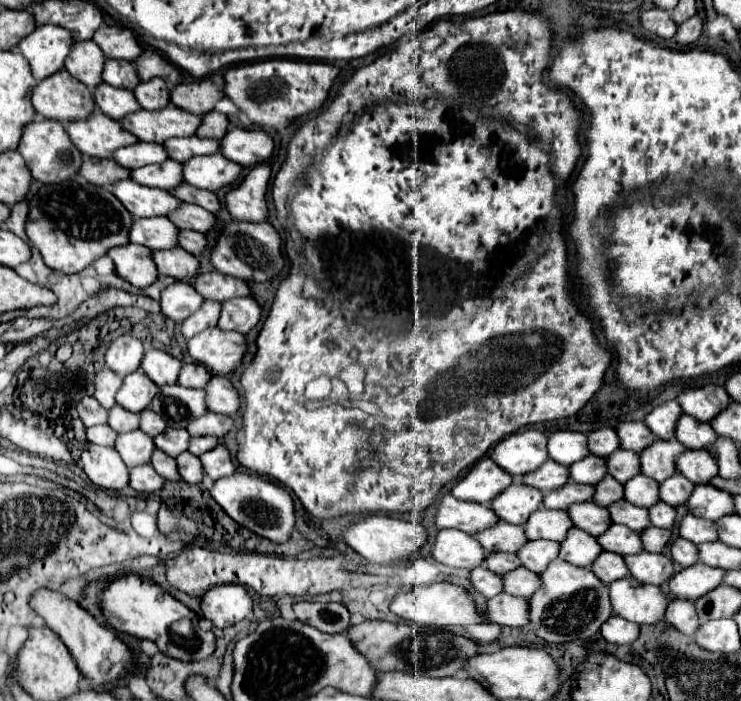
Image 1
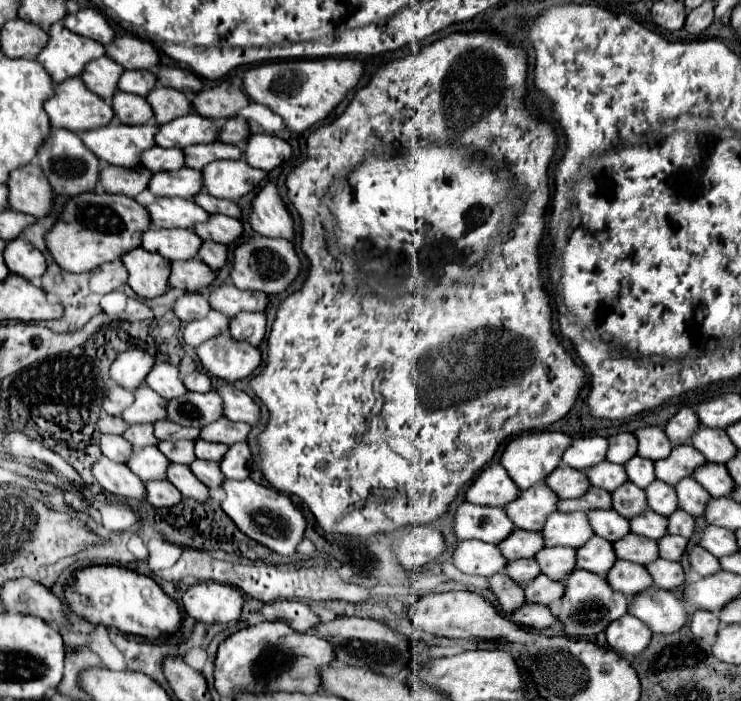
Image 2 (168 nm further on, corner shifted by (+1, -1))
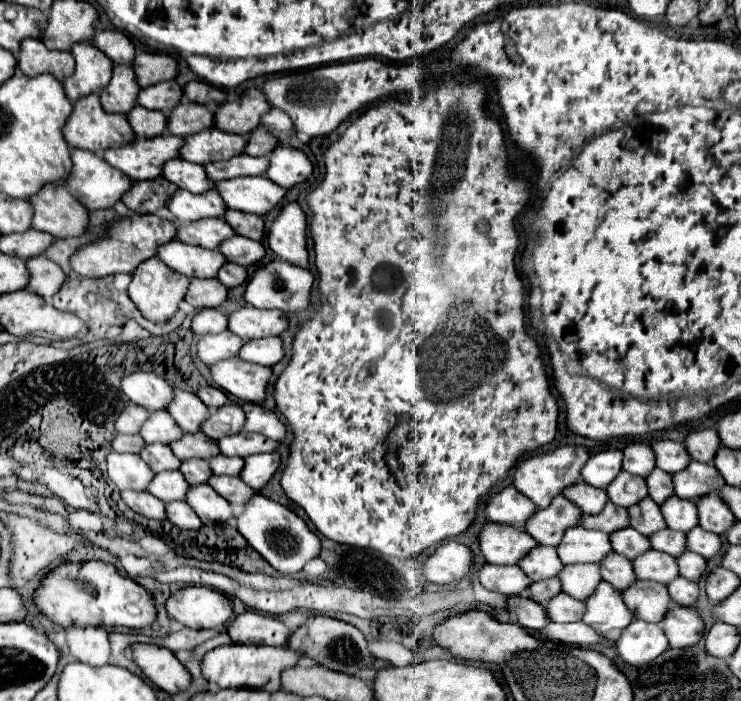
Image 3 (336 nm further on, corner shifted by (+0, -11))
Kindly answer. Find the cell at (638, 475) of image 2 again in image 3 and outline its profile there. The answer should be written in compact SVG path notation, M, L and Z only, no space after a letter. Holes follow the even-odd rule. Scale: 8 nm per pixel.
M655 468L647 478L647 488L649 488L649 496L657 502L663 504L665 498L669 498L673 494L673 482L671 482L671 474Z

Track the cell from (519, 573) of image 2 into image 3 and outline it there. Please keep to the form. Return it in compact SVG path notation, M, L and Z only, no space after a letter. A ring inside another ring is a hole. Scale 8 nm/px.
M549 578L549 580L539 580L539 582L531 582L529 588L529 598L533 598L539 604L545 604L545 600L553 598L555 594L561 592L561 582L559 578Z

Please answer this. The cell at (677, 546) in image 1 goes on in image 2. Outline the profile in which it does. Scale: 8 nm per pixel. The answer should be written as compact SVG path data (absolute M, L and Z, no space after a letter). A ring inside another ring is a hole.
M694 546L688 556L690 556L692 570L696 570L700 576L712 576L712 574L722 570L720 562L708 550L704 550L702 546Z

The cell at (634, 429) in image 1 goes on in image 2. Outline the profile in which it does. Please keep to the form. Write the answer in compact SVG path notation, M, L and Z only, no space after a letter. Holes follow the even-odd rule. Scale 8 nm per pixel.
M646 426L636 430L634 434L638 438L638 456L642 458L662 460L672 452L672 444L668 442L668 436L660 426Z

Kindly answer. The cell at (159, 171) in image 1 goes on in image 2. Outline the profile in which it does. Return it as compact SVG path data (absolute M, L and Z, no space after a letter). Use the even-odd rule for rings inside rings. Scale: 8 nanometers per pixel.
M180 168L176 172L158 172L152 176L150 192L158 198L192 200L204 186L200 170Z

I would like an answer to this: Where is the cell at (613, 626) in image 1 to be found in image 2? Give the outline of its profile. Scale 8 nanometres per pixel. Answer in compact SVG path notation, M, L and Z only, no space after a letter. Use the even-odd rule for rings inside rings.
M632 614L620 616L606 630L608 646L620 654L640 654L652 638L652 630Z

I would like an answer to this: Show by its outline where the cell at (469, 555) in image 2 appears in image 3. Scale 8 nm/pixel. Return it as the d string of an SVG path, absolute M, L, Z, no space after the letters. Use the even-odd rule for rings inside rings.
M489 562L477 568L477 576L479 576L479 582L487 590L499 592L503 596L521 594L527 590L531 582L519 566L499 566L499 564L489 564Z

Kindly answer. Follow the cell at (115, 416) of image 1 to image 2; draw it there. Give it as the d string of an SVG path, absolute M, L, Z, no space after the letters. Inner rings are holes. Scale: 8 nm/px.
M134 424L122 434L134 448L146 448L146 446L158 446L158 438L154 436L152 424Z

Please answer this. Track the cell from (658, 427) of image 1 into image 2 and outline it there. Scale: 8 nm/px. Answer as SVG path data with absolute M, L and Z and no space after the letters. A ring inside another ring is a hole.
M682 408L664 426L664 432L668 434L672 446L678 446L678 444L690 444L692 442L692 436L696 434L698 428L700 428L700 420L696 418L696 414L690 408Z

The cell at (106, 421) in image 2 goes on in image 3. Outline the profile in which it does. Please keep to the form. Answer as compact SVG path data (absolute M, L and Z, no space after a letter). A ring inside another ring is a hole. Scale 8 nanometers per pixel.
M117 434L113 440L111 440L111 448L115 452L139 452L141 448L145 446L143 438L137 436L137 434Z

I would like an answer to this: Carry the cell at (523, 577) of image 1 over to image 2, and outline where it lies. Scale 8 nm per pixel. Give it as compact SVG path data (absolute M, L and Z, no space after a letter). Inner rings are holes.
M540 574L540 578L534 578L524 590L526 590L528 604L550 606L552 602L556 602L556 600L560 600L564 596L564 586L560 582L550 580L544 574Z

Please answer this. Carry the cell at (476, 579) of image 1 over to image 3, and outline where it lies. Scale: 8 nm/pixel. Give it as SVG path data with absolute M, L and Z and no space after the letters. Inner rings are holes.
M509 596L507 598L507 610L515 618L517 624L529 630L539 630L547 624L547 616L541 604L537 604L531 598L525 596Z

